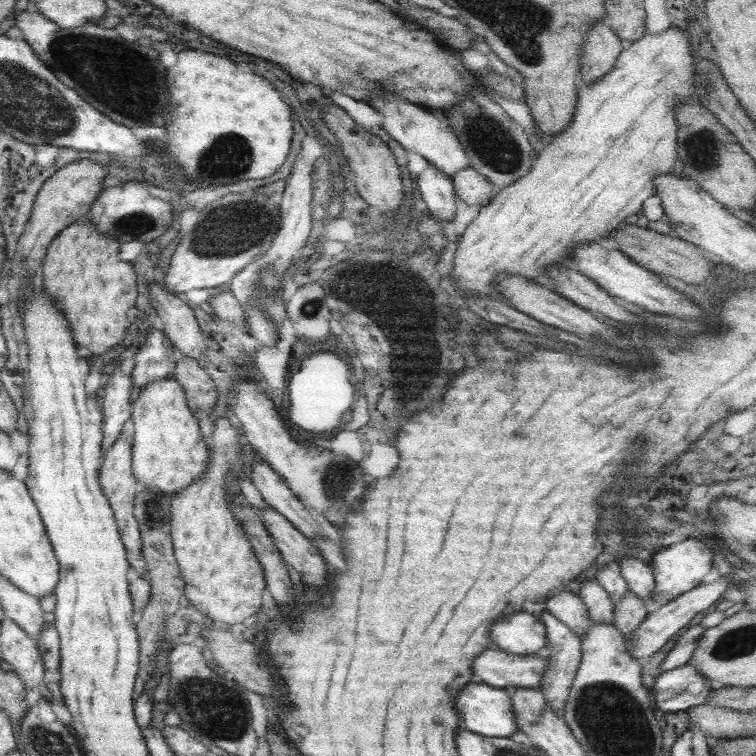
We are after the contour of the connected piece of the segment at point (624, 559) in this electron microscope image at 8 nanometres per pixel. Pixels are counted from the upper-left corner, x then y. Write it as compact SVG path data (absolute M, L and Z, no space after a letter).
M627 554L620 555L617 561L620 575L623 577L628 590L647 603L647 600L650 600L650 590L654 585L650 565Z

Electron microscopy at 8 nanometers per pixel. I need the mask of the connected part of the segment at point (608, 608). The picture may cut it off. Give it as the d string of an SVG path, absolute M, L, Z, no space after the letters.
M594 578L585 579L580 584L577 593L586 606L589 621L610 623L613 602Z

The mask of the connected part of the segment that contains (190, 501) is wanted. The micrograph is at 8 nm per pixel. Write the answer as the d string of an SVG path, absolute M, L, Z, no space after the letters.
M228 415L226 418L220 416L216 418L214 421L214 430L211 432L211 444L213 444L213 453L211 453L211 457L209 457L208 467L207 470L198 478L193 484L187 486L187 488L180 490L173 494L169 499L169 526L170 526L170 542L172 545L172 554L174 555L174 559L176 560L176 565L179 569L179 576L181 580L184 582L183 592L184 596L187 599L187 602L198 610L203 616L206 616L209 620L212 620L213 624L216 626L220 626L222 628L229 628L233 626L233 624L241 624L247 616L251 616L259 609L259 605L261 604L261 594L263 594L264 588L264 580L263 580L263 571L251 545L249 545L249 541L247 541L247 537L245 537L245 533L242 531L240 527L239 521L234 516L232 516L232 512L229 512L229 505L228 500L226 499L226 494L228 490L226 490L226 482L225 477L227 475L233 475L234 477L238 478L238 482L242 484L242 490L245 493L249 494L249 487L248 487L248 479L247 479L247 472L243 472L242 469L242 460L240 460L240 448L238 448L238 434L240 431L238 430L237 426L233 426L232 422L228 421Z

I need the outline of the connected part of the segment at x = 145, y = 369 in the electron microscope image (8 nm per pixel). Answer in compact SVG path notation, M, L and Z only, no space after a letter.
M149 329L134 355L134 367L130 373L132 400L146 384L172 378L176 358L177 353L169 346L161 330Z

